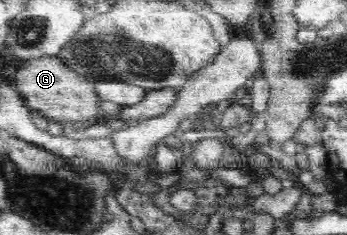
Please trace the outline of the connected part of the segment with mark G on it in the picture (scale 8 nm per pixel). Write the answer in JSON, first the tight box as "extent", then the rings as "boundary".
{"extent":[16,57,104,122],"boundary":[[[38,57],[26,60],[16,71],[16,86],[26,106],[36,109],[38,115],[53,122],[76,122],[104,118],[100,109],[100,97],[96,93],[94,83],[76,71],[68,68],[56,57]]]}

